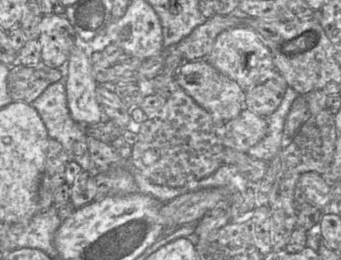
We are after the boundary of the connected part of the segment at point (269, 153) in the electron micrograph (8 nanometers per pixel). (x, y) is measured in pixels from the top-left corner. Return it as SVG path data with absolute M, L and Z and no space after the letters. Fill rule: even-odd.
M290 86L286 88L284 97L278 108L265 117L268 125L265 137L252 146L247 154L254 159L270 162L285 143L283 128L292 103L299 94Z

